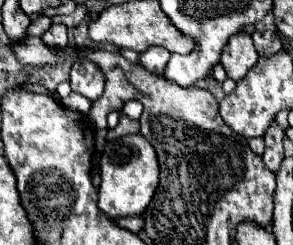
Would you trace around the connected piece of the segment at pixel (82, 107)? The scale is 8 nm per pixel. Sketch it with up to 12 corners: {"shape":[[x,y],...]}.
{"shape":[[70,92],[62,104],[70,110],[88,114],[90,100],[82,94]]}

